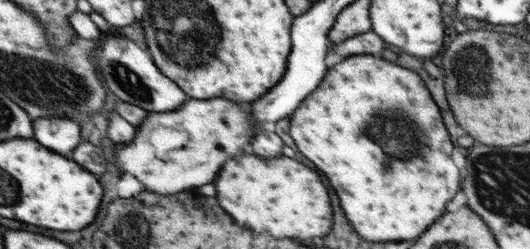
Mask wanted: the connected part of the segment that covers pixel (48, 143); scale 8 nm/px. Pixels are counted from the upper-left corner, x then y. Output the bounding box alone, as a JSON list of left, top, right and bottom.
[34,117,78,155]

